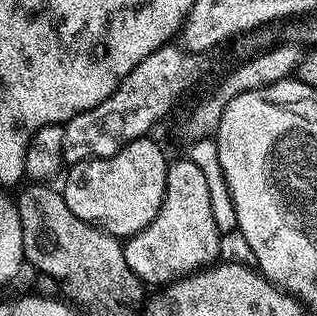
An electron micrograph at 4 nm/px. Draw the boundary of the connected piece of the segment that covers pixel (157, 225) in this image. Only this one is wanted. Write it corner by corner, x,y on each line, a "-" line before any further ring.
189,159
171,160
166,167
166,194
160,203
160,211
156,219
152,219
152,223
144,227
144,231
140,231
135,237
125,238
124,259
128,267
132,267
132,271
147,286
165,287
187,273
217,262
219,236
216,219
212,219
212,198
208,195
208,183
200,172
200,167
196,167
196,163

